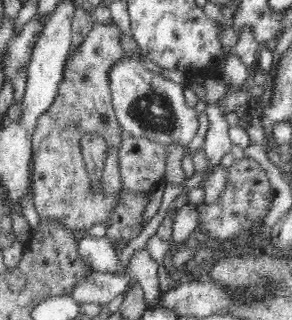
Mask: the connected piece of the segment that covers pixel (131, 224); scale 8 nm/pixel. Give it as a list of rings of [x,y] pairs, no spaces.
[[[123,191],[120,195],[120,203],[113,209],[107,224],[105,237],[117,248],[117,242],[124,238],[128,243],[141,230],[142,218],[145,206],[149,203],[148,195],[141,192]]]

